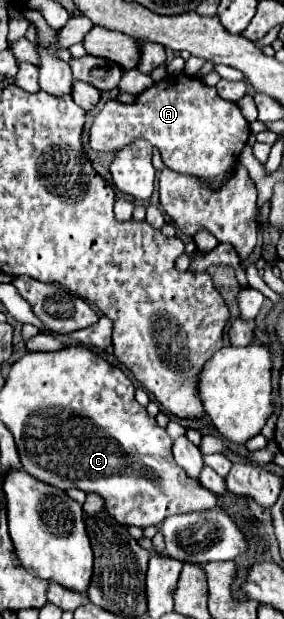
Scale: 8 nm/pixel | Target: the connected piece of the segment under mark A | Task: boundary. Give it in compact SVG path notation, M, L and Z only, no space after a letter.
M178 74L156 82L134 104L108 100L90 128L90 146L96 152L118 152L134 138L144 138L160 150L162 162L170 170L220 190L234 174L248 136L250 126L236 104L222 100L216 88L206 86L202 80Z

